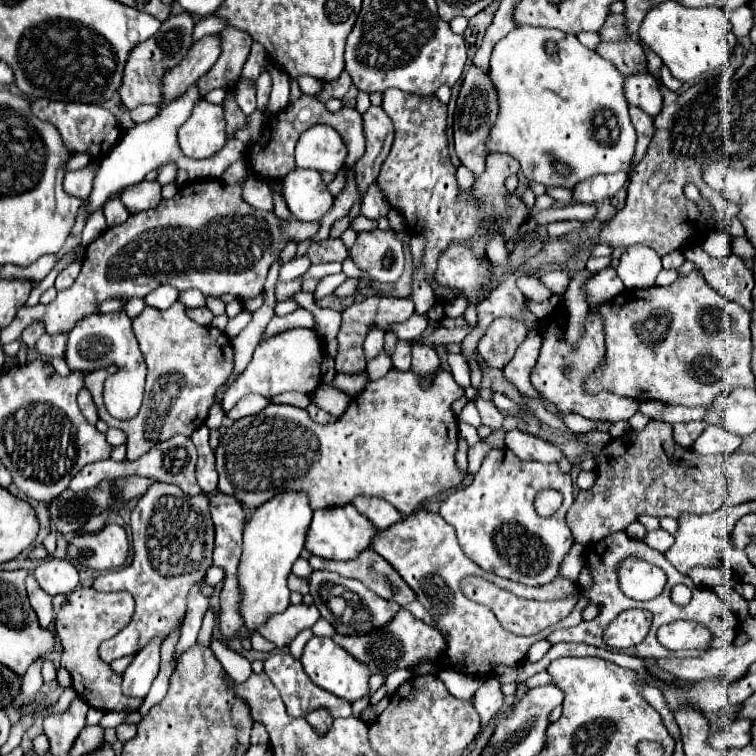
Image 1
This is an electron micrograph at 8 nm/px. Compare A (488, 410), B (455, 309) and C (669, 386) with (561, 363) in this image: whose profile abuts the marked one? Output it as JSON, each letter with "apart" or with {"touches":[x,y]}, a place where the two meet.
{"A":"apart","B":"apart","C":{"touches":[604,341]}}

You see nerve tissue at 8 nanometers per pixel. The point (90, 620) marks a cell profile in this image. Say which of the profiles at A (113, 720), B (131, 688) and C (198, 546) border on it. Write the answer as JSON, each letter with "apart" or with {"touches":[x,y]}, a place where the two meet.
{"A":{"touches":[116,711]},"B":{"touches":[123,691]},"C":{"touches":[124,626]}}

